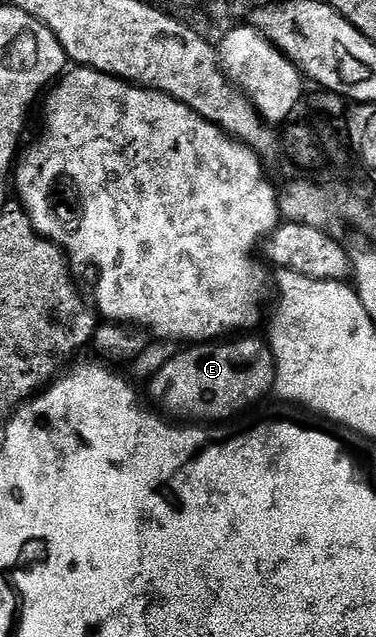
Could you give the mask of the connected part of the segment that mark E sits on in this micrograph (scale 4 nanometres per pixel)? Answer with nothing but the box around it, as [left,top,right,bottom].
[149,335,274,423]

